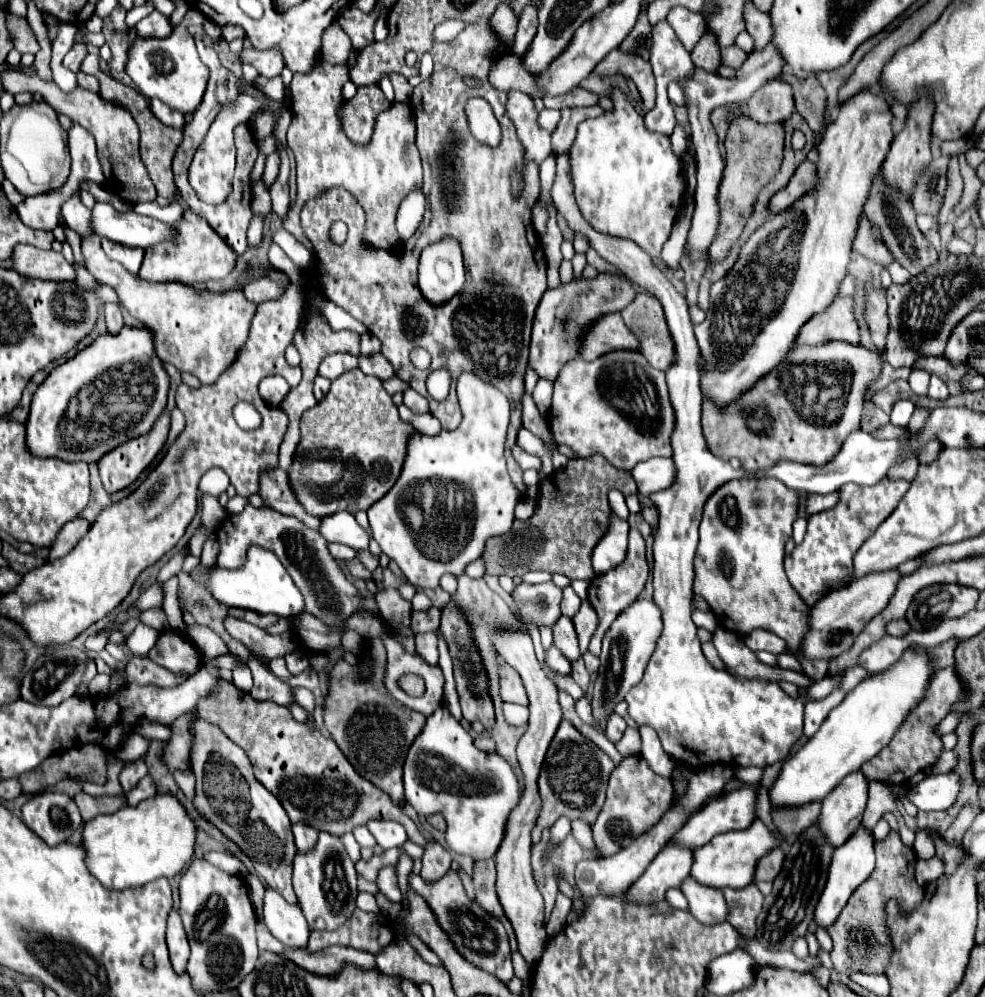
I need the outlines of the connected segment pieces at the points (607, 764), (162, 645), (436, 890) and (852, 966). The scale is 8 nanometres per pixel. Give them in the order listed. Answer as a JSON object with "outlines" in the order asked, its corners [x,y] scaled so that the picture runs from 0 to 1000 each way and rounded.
{"outlines":[[[[571,723],[548,771],[546,793],[550,799],[550,813],[543,829],[560,829],[560,825],[571,817],[575,817],[579,823],[593,821],[601,827],[613,807],[617,781],[623,769],[625,767],[611,751],[607,751],[599,741],[585,733],[581,725]]],[[[166,633],[150,659],[175,675],[199,675],[205,665],[203,655],[197,651],[197,647],[177,633]]],[[[457,872],[449,882],[441,884],[441,886],[432,886],[426,878],[416,878],[416,890],[426,900],[430,900],[435,910],[441,914],[441,920],[445,922],[445,928],[449,930],[449,934],[453,934],[453,938],[457,938],[457,944],[461,946],[461,952],[475,966],[483,968],[489,974],[493,974],[493,968],[504,968],[502,978],[510,984],[518,984],[522,980],[520,962],[518,962],[518,946],[516,946],[514,932],[510,930],[510,926],[506,922],[502,922],[502,918],[491,914],[481,902],[477,902],[473,898],[471,888],[469,888],[463,874]]],[[[904,834],[899,842],[889,844],[889,870],[885,878],[865,896],[861,908],[853,916],[847,928],[841,930],[841,936],[847,944],[845,950],[845,968],[851,976],[875,974],[875,976],[895,976],[902,966],[904,942],[897,932],[897,906],[902,902],[912,902],[920,914],[934,908],[938,902],[938,892],[928,882],[930,856],[926,850],[920,850],[912,834]]]]}

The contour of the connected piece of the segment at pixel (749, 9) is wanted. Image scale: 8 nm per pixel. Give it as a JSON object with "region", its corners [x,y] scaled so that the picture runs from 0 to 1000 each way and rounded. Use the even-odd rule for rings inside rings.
{"region":[[[763,3],[757,5],[757,31],[765,37],[768,49],[774,49],[786,37],[786,27],[782,23],[782,15],[770,11]]]}

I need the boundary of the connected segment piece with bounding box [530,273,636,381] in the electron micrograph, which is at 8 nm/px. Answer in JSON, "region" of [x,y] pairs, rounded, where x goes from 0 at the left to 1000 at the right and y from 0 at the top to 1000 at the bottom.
{"region":[[[609,274],[603,280],[583,280],[564,290],[556,290],[544,310],[542,328],[540,328],[540,344],[538,344],[538,368],[546,374],[546,378],[562,382],[566,372],[579,362],[589,358],[591,334],[595,328],[601,328],[611,316],[629,314],[644,300],[644,288],[638,280],[629,276]]]}

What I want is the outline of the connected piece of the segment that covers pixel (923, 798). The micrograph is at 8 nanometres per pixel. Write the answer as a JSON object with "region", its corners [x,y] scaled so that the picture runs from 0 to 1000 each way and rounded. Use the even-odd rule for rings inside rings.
{"region":[[[969,773],[942,777],[924,789],[924,803],[936,813],[960,813],[971,805],[977,791],[977,779]]]}

